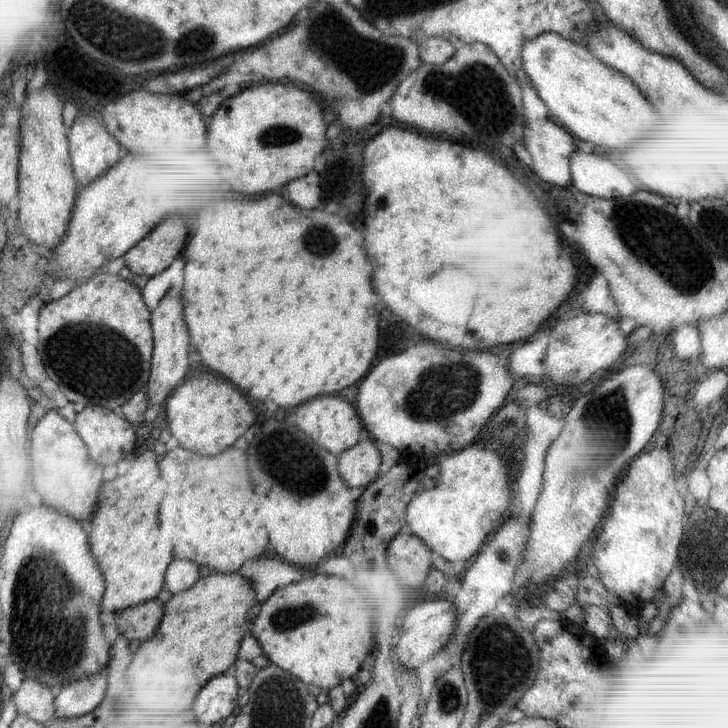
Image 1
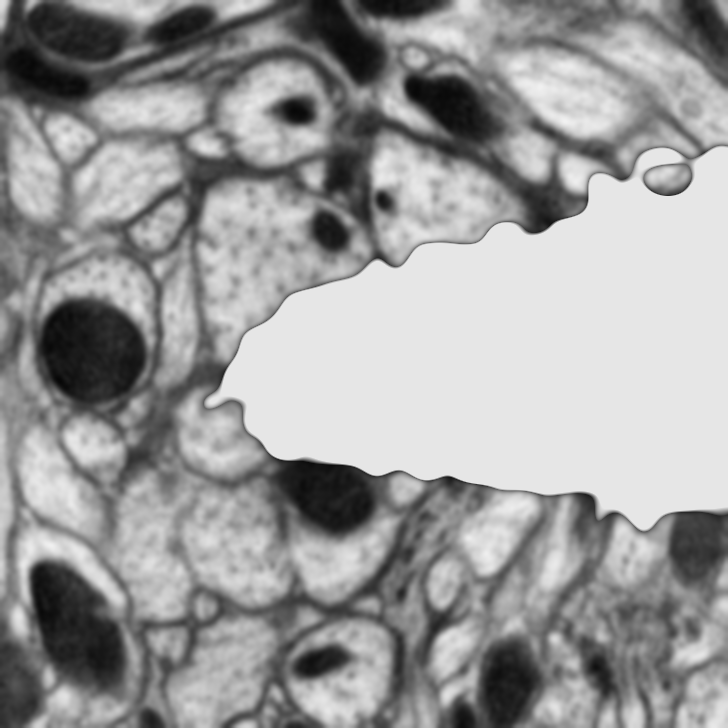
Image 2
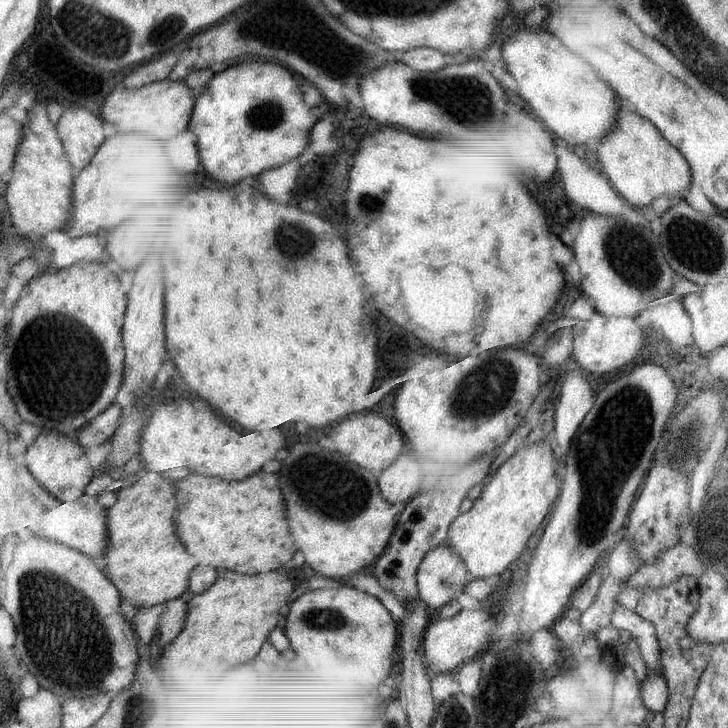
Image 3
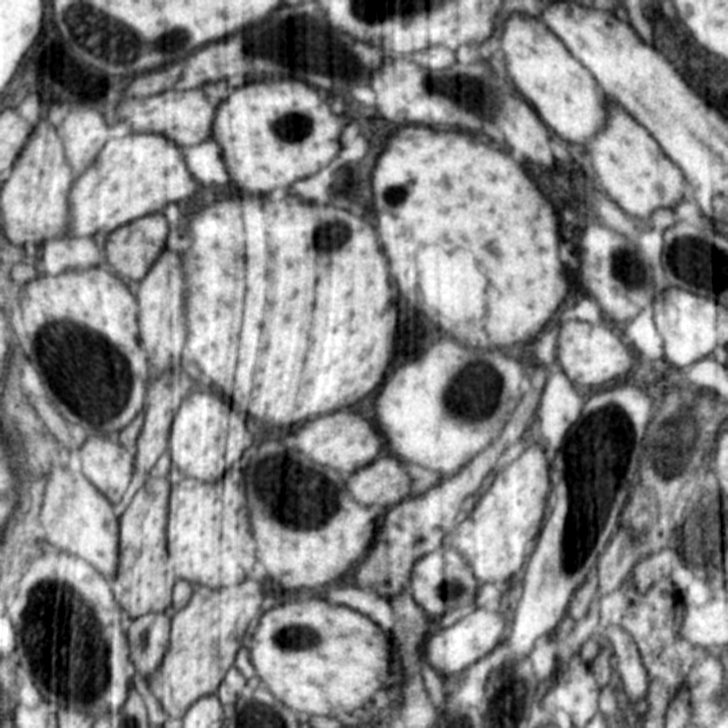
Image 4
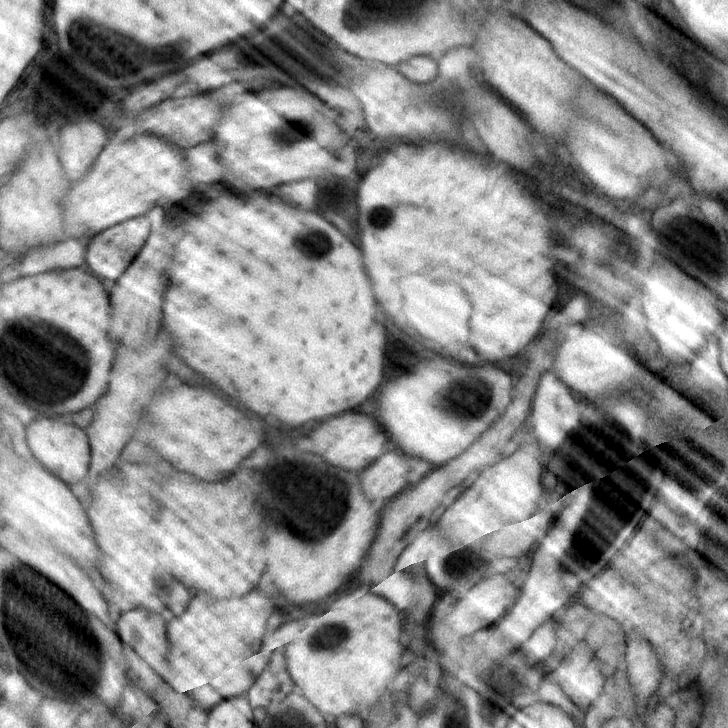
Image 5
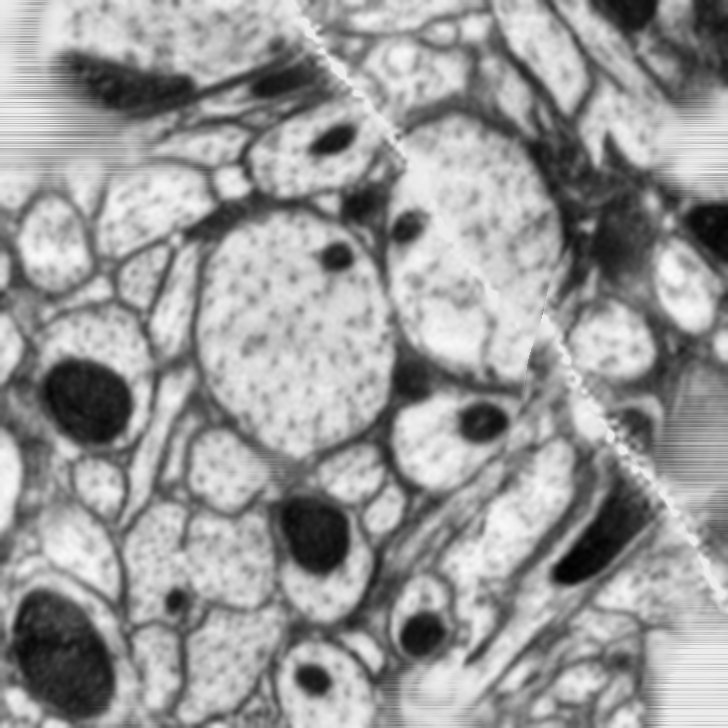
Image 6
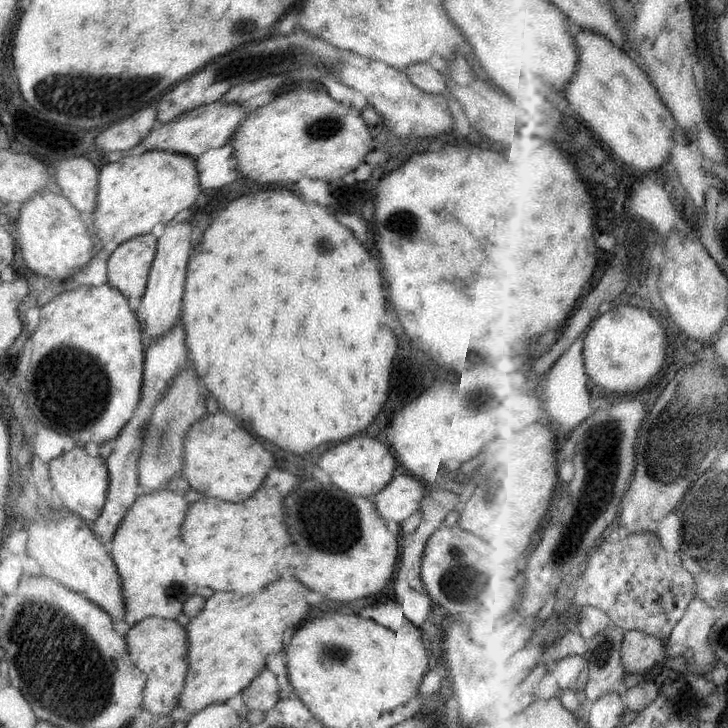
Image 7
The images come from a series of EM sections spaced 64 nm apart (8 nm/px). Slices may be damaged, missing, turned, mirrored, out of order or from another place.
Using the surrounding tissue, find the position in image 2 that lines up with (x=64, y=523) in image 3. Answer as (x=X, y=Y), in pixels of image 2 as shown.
(x=73, y=515)

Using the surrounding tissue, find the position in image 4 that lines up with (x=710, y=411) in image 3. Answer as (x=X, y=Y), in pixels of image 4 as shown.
(x=691, y=422)

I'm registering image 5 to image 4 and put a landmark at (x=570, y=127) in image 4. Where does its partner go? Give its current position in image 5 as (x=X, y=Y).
(x=559, y=129)

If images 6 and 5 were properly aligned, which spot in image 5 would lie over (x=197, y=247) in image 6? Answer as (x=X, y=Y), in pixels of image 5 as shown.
(x=174, y=228)

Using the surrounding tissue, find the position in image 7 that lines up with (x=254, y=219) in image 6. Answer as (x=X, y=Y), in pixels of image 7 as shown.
(x=231, y=209)

